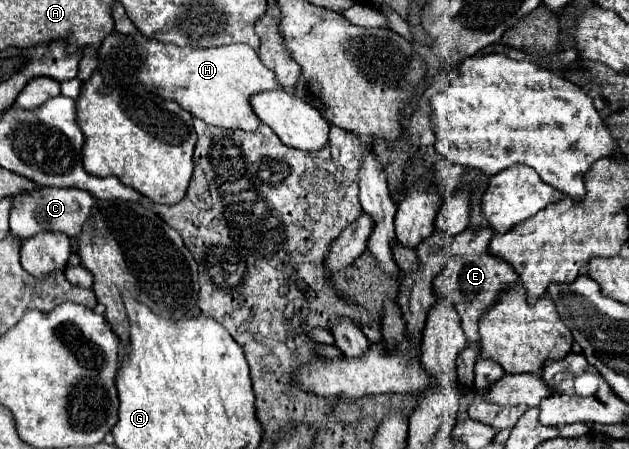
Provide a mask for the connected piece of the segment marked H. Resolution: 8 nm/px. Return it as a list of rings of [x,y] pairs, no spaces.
[[[117,32],[109,34],[97,50],[97,72],[103,76],[105,84],[145,84],[149,92],[157,92],[157,96],[177,102],[209,126],[239,130],[257,130],[261,124],[249,106],[249,96],[279,88],[275,74],[263,66],[251,46],[229,44],[217,48],[181,48],[157,38],[147,38],[141,32],[127,36]]]

